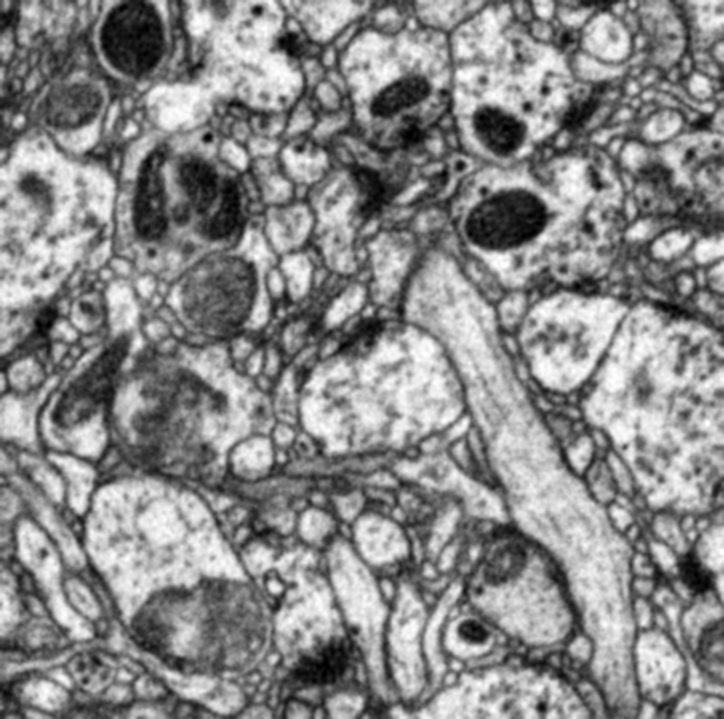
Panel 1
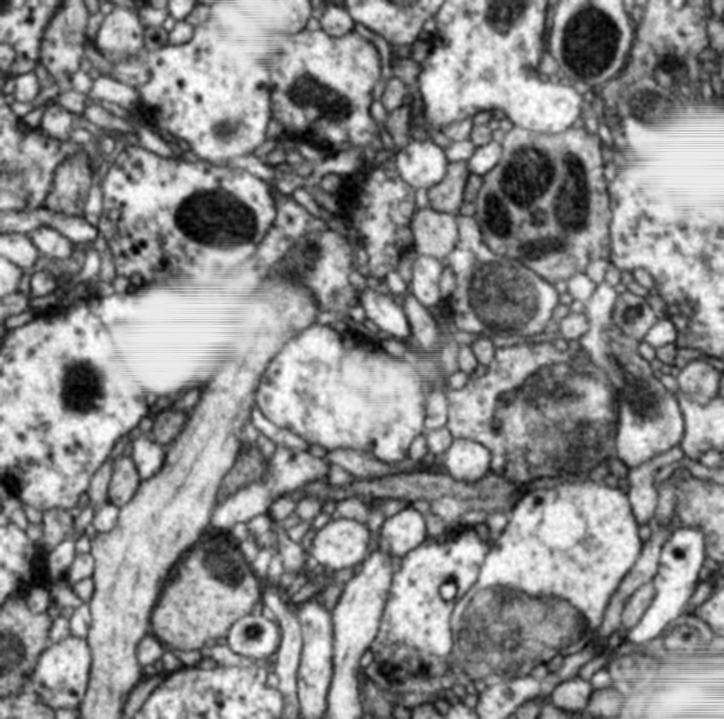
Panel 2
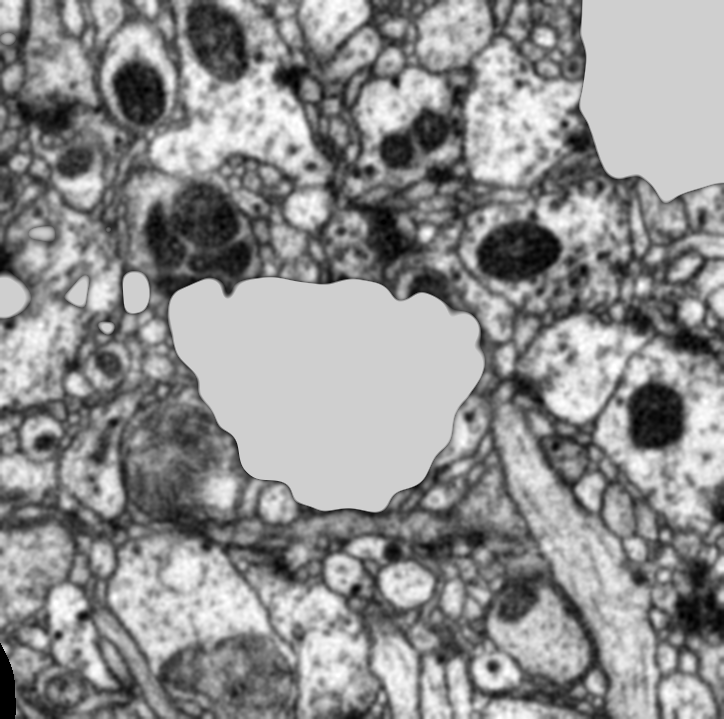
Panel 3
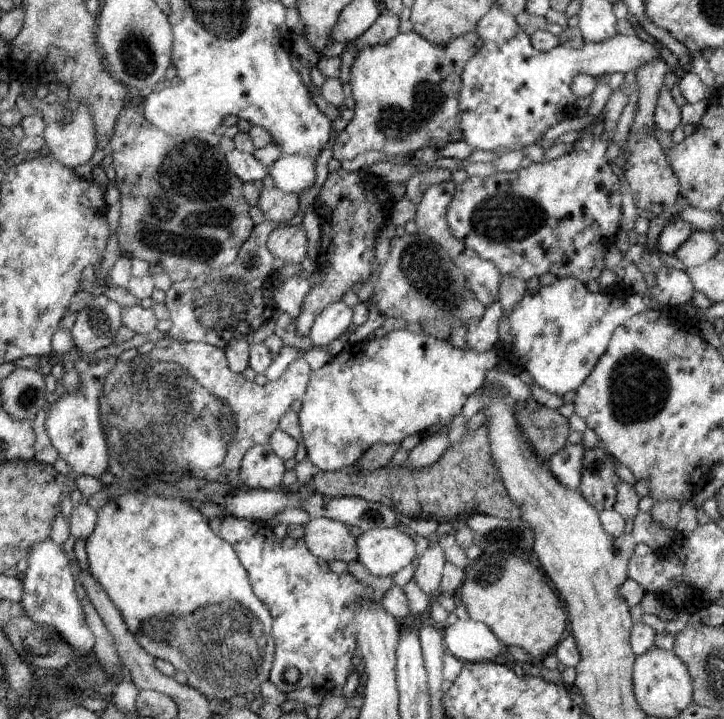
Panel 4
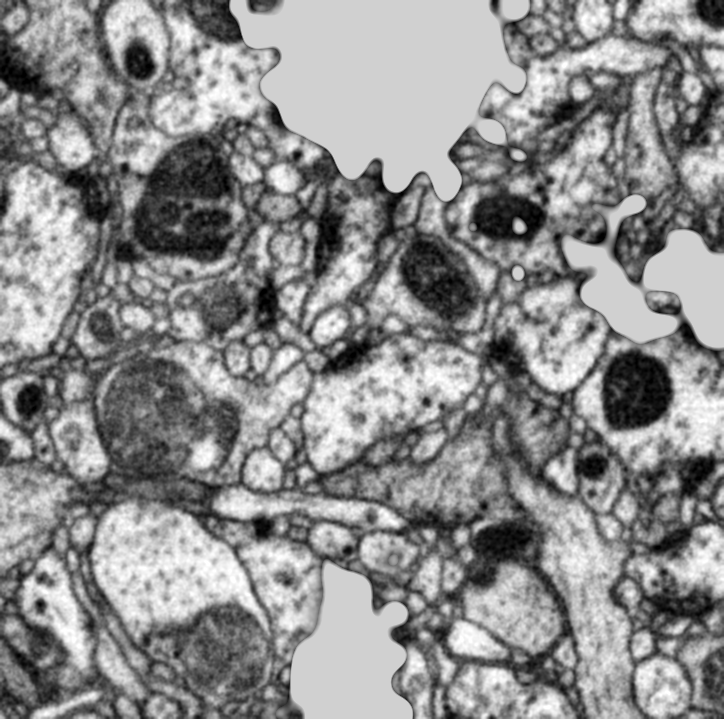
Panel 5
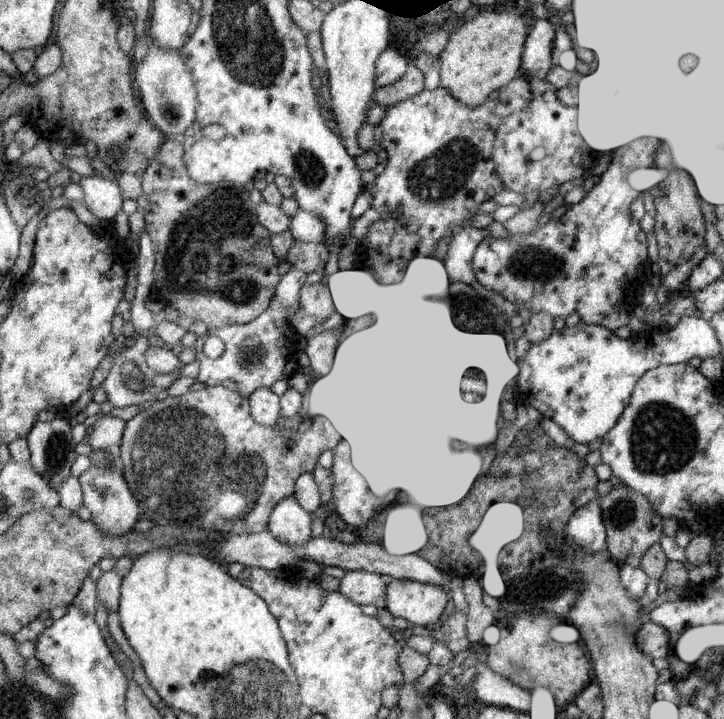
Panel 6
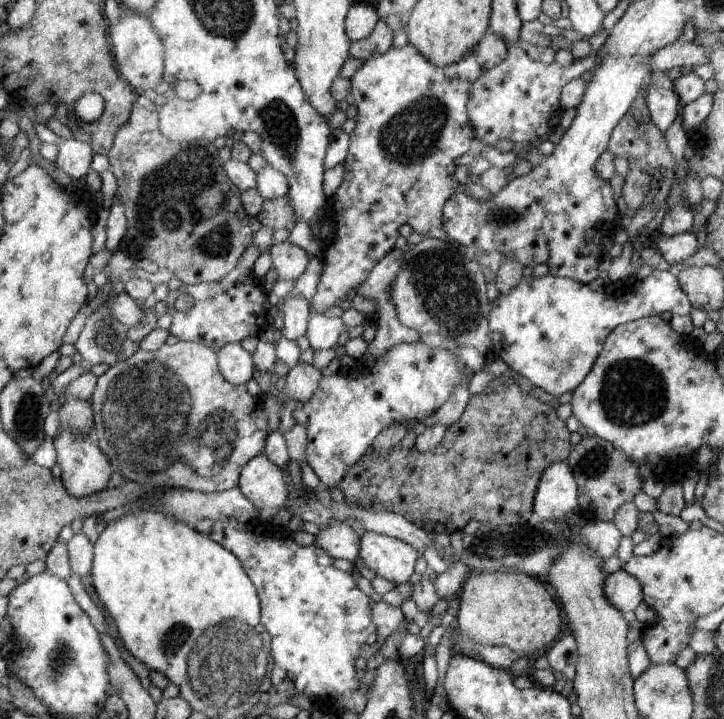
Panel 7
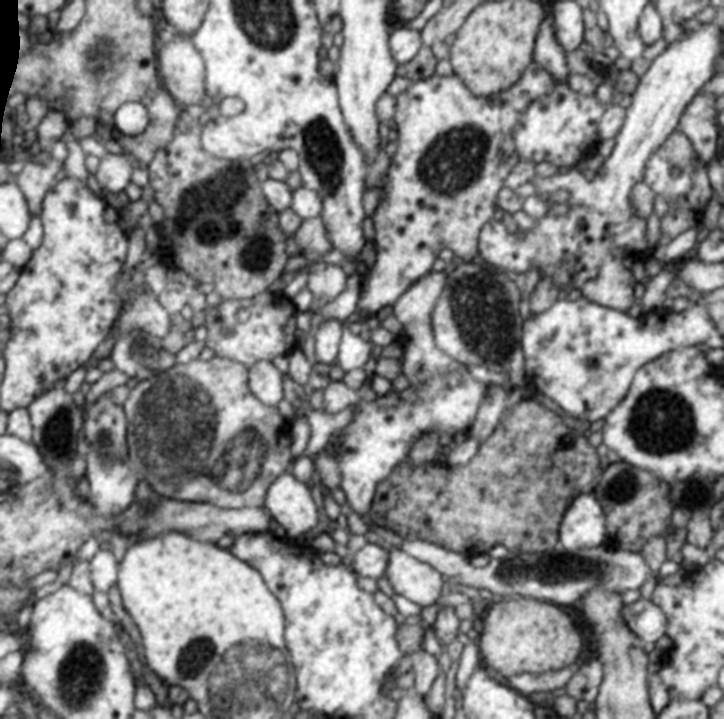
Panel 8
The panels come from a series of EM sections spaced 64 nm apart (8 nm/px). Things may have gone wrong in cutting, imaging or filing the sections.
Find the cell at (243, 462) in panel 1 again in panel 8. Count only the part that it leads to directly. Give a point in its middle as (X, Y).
(289, 501)

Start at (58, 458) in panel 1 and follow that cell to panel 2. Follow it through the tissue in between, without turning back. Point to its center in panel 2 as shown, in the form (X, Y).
(642, 497)

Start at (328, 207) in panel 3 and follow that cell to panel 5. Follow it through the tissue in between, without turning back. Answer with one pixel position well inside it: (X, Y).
(285, 177)

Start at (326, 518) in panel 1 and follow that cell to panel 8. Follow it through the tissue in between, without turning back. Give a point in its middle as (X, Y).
(371, 562)

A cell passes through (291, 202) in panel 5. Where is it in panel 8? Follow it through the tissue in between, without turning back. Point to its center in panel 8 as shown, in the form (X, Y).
(313, 237)

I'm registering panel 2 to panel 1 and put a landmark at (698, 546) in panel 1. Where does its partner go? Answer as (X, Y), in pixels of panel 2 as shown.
(25, 546)

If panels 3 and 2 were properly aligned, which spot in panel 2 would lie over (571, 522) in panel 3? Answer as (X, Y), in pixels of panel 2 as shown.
(172, 491)

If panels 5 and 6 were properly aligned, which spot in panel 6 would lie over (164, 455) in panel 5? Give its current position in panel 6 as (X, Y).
(192, 501)

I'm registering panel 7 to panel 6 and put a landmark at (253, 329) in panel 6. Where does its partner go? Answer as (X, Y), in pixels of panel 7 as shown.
(224, 283)

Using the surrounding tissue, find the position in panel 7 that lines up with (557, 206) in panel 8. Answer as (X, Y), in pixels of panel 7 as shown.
(518, 181)

